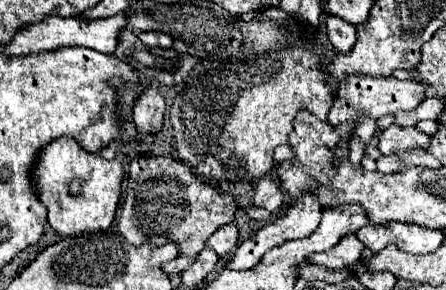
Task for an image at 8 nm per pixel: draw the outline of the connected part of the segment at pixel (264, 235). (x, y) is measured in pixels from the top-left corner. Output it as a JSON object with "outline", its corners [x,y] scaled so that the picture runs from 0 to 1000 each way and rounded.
{"outline":[[[679,669],[679,676],[670,683],[670,697],[661,697],[661,710],[657,710],[639,745],[612,759],[608,772],[590,779],[590,786],[576,793],[567,814],[558,814],[554,828],[545,828],[540,848],[536,848],[536,855],[522,869],[522,883],[513,890],[509,924],[540,938],[540,931],[558,931],[558,924],[576,917],[599,862],[608,862],[608,855],[617,855],[617,848],[626,848],[626,841],[635,841],[635,834],[693,814],[693,807],[711,786],[715,759],[720,759],[720,710],[715,710],[715,697],[706,690],[702,669],[697,669],[697,676],[693,676],[693,669]]]}

